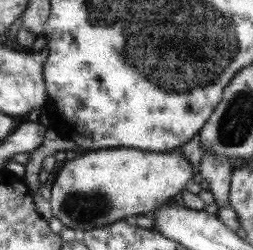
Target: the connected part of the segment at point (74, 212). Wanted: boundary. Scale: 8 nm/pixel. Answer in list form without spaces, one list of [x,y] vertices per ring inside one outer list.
[[[107,148],[97,151],[91,150],[78,155],[72,161],[66,161],[62,170],[56,173],[56,180],[51,188],[52,197],[48,200],[52,205],[52,214],[60,219],[66,227],[81,233],[107,226],[116,221],[142,216],[147,212],[154,212],[185,191],[188,181],[195,179],[196,169],[184,156],[183,149],[172,152],[142,151],[140,148]]]

